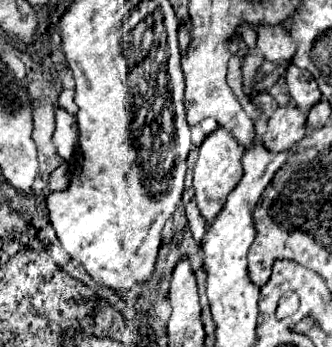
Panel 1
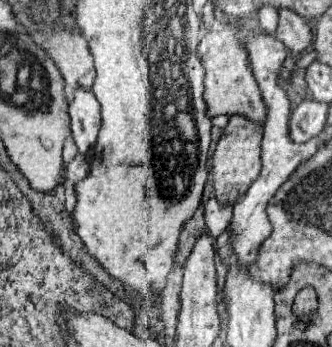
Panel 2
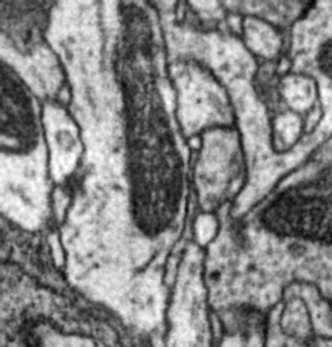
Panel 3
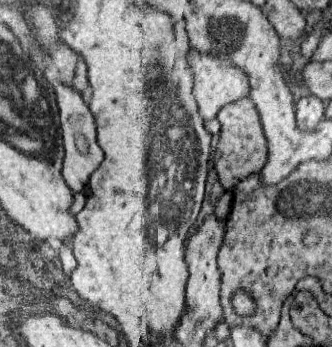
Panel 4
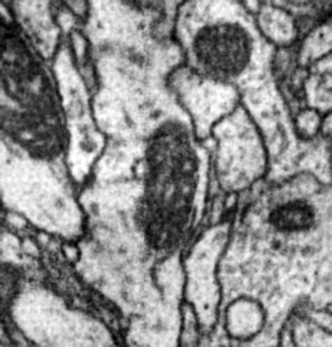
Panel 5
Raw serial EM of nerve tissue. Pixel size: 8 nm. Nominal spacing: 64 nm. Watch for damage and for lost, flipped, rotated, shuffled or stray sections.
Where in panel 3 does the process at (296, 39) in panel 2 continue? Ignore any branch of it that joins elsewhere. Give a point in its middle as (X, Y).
(264, 41)

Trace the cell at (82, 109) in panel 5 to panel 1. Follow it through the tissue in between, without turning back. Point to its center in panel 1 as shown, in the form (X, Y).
(65, 139)

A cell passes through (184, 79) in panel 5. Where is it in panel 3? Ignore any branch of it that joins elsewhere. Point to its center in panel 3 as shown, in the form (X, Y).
(203, 103)

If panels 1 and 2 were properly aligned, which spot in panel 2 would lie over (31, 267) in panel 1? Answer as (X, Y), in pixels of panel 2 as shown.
(47, 255)

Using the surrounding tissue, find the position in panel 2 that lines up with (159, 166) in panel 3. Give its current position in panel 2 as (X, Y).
(180, 146)

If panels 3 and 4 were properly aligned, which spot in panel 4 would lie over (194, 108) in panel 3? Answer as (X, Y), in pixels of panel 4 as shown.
(217, 89)

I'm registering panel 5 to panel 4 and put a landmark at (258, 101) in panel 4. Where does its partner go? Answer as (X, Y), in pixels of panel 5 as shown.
(256, 115)

